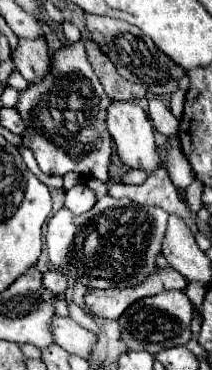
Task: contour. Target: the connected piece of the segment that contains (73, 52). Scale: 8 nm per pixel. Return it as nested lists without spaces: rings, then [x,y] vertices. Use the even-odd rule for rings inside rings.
[[[83,41],[61,47],[53,57],[53,71],[41,83],[31,83],[27,93],[21,93],[17,105],[23,121],[27,121],[23,143],[33,151],[39,169],[45,175],[75,171],[85,179],[109,181],[107,167],[113,153],[111,135],[105,125],[109,105],[111,99],[87,61]]]

